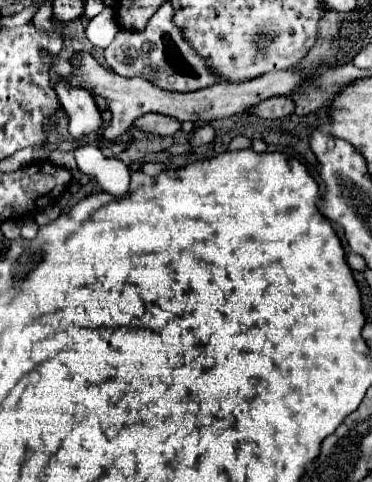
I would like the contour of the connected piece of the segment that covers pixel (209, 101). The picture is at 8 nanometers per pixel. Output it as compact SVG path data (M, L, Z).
M78 51L74 53L76 63L72 63L72 73L68 77L64 77L72 87L82 87L94 95L100 95L108 101L108 107L112 111L112 121L104 127L102 133L102 141L116 141L120 135L124 135L130 125L134 123L134 119L138 119L144 113L164 113L170 117L176 117L180 121L194 121L194 123L210 123L214 119L222 119L222 117L232 117L236 113L244 113L246 109L256 107L258 103L276 97L276 95L292 95L294 91L298 91L306 81L322 75L324 71L330 69L330 65L322 63L318 69L314 71L282 71L282 73L266 73L266 77L258 77L256 81L244 81L242 85L230 85L230 83L216 83L208 89L198 89L192 93L170 93L170 91L162 91L154 85L150 85L150 81L146 79L126 79L120 77L114 71L108 71L106 67L102 67L90 53L86 51Z

